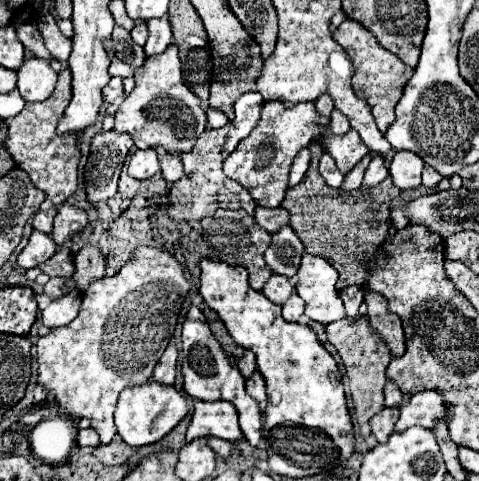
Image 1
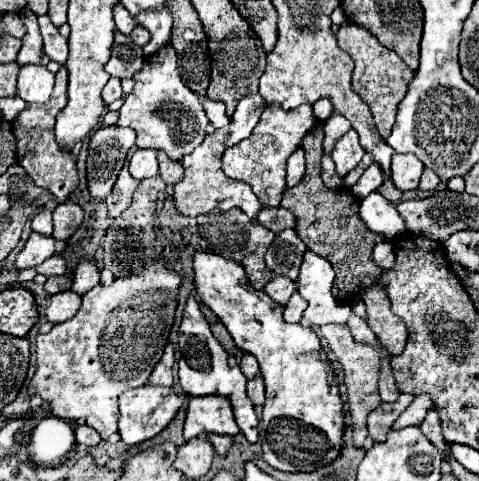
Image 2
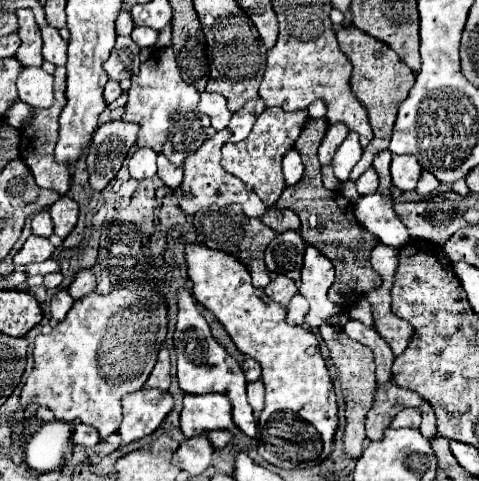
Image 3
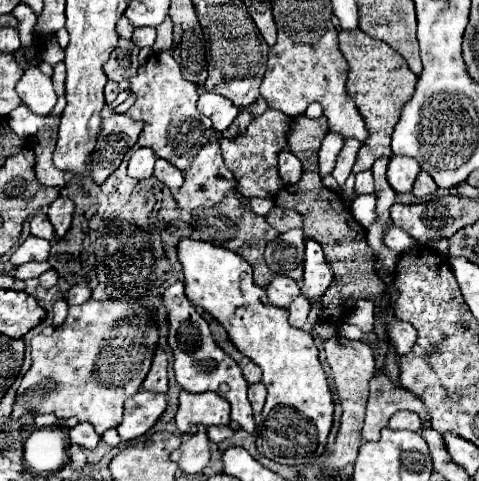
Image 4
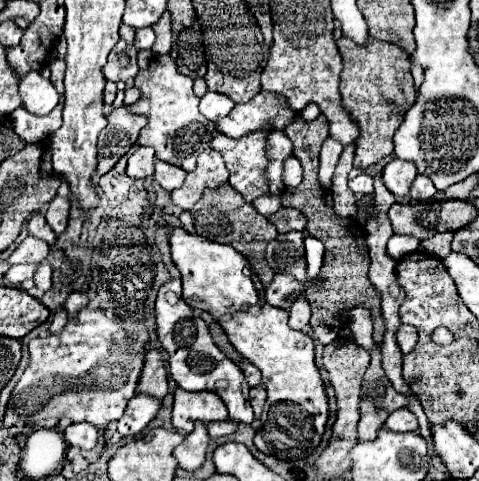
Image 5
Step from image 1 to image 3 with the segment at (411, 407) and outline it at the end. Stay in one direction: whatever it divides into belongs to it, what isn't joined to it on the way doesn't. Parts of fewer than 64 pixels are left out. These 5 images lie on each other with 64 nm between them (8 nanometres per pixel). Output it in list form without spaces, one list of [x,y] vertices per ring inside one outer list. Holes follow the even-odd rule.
[[[404,408],[394,420],[392,428],[418,428],[422,420],[422,414],[418,408]]]

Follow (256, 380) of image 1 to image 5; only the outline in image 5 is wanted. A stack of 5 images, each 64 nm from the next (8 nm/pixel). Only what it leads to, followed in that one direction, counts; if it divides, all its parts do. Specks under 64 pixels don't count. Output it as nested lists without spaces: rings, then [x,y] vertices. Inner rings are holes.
[[[258,384],[258,386],[250,388],[250,404],[252,404],[252,408],[254,408],[256,420],[258,420],[260,414],[262,414],[264,402],[266,402],[266,388],[264,388],[264,384]]]

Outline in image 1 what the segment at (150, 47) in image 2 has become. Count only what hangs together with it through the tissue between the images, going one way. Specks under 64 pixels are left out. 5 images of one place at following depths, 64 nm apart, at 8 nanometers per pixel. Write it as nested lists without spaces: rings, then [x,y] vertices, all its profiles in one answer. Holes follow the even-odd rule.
[[[164,16],[162,20],[150,20],[148,30],[150,30],[150,36],[148,36],[148,42],[144,44],[146,56],[162,54],[172,42],[172,30],[170,30],[168,18]]]

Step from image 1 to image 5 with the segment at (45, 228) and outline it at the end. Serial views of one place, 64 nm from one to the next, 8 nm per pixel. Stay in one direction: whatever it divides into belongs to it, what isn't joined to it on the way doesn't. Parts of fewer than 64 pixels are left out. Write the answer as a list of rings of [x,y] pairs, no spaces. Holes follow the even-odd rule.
[[[40,212],[34,214],[34,216],[30,218],[30,222],[28,222],[28,232],[30,232],[32,236],[36,236],[36,238],[46,240],[50,246],[56,242],[56,234],[54,234],[54,230],[48,226],[44,214],[40,214]]]

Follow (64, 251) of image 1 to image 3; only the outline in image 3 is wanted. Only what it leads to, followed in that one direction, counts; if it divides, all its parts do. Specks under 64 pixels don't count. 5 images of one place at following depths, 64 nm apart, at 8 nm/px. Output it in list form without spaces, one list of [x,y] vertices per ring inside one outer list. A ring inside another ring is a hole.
[[[50,258],[50,260],[40,262],[40,264],[30,264],[30,266],[26,268],[26,274],[28,274],[28,276],[34,276],[34,274],[46,276],[46,274],[52,274],[52,272],[58,272],[58,270],[60,270],[60,264]]]

